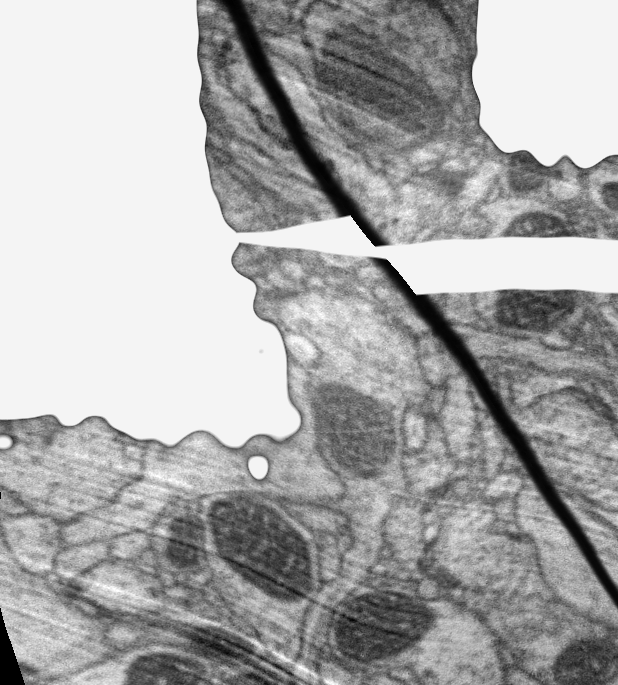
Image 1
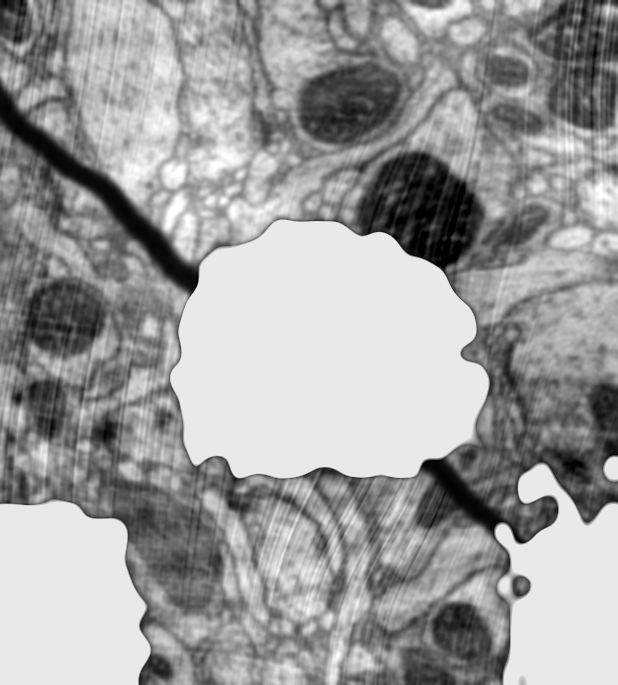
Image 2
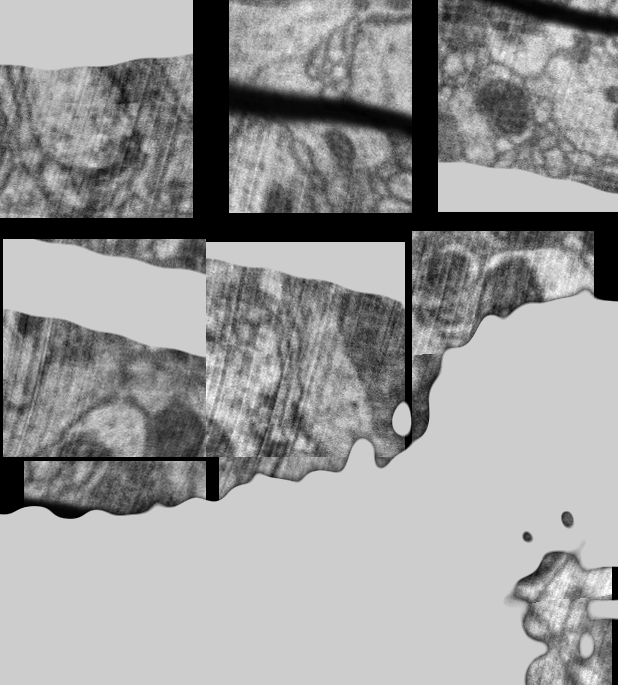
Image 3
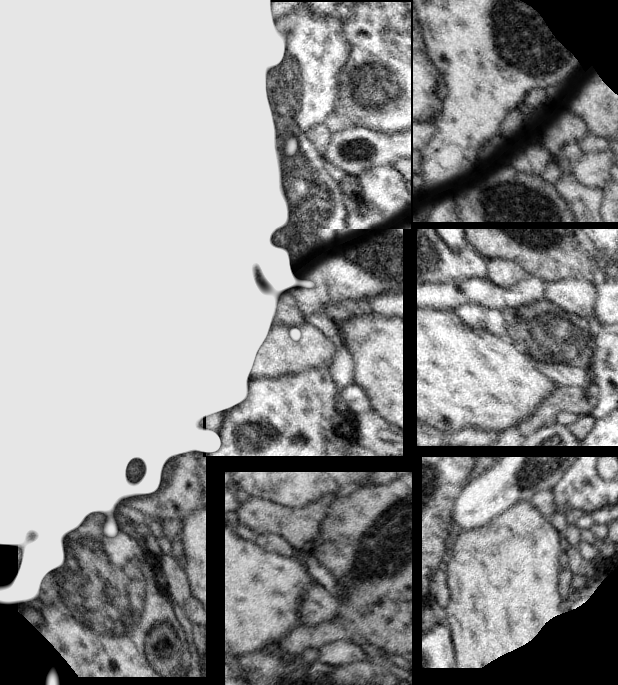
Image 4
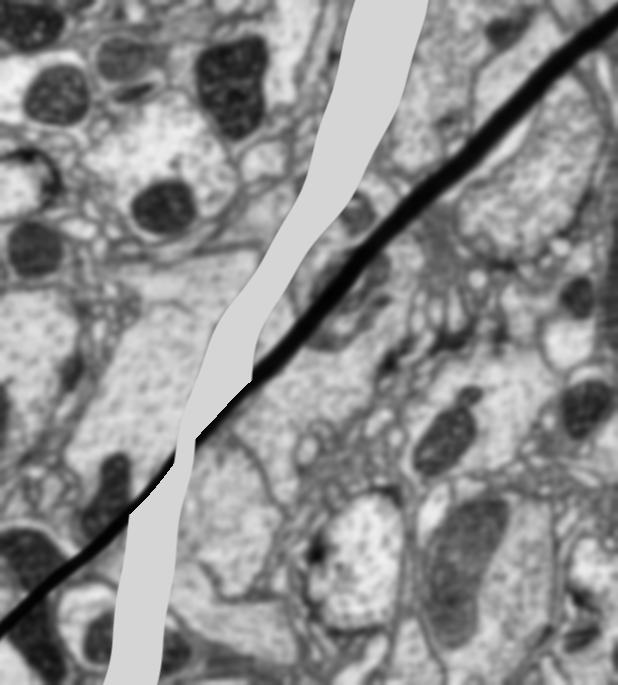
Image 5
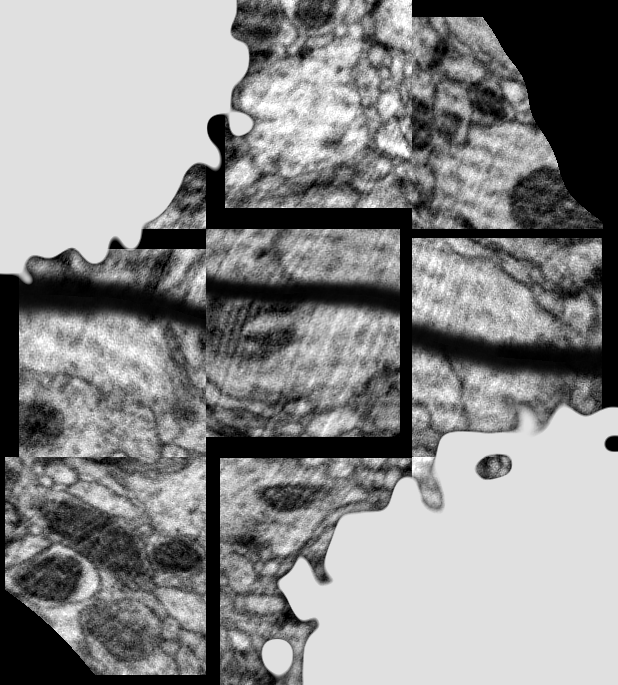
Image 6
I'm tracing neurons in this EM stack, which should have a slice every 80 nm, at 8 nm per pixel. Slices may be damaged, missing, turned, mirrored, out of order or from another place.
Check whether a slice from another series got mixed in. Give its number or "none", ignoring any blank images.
4

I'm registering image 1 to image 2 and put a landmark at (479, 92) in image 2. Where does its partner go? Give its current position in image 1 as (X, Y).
(274, 663)

